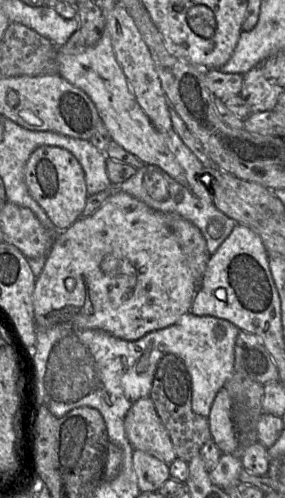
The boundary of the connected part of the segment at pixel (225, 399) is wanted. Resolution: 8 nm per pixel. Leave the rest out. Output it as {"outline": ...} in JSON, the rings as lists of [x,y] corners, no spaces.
{"outline":[[[222,387],[208,415],[211,439],[222,454],[233,454],[237,450],[237,439],[232,421],[231,398],[225,387]]]}

